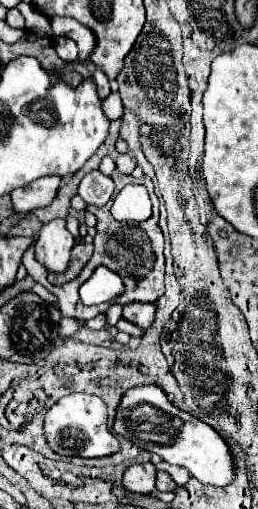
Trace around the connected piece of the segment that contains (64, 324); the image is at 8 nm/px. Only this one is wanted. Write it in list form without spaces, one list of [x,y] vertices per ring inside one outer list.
[[[61,318],[59,322],[59,336],[73,336],[77,330],[81,330],[85,324],[75,318]]]

